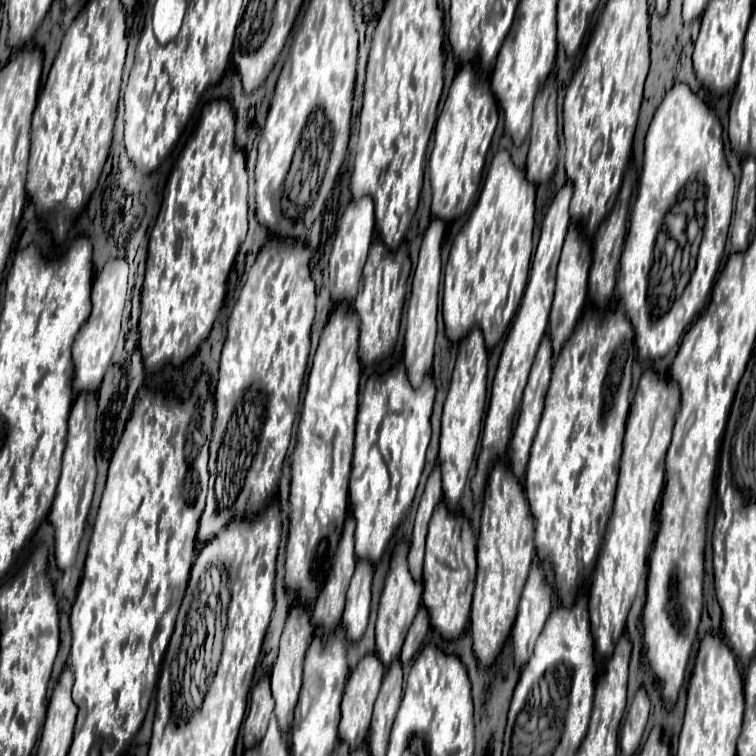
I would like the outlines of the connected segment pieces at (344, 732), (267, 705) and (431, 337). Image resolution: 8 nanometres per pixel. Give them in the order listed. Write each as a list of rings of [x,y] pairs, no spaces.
[[[375,653],[365,655],[357,667],[351,671],[349,679],[347,679],[347,687],[345,687],[345,695],[343,695],[343,703],[341,703],[341,723],[339,723],[339,739],[347,741],[351,749],[359,747],[369,731],[369,721],[371,721],[371,711],[373,711],[373,703],[377,699],[379,687],[381,687],[381,679],[385,673],[385,665],[381,665],[379,657]]]
[[[263,675],[251,689],[251,705],[243,721],[245,747],[253,747],[265,735],[271,713],[273,713],[273,695],[269,689],[269,677]]]
[[[433,217],[425,235],[423,235],[423,241],[421,241],[419,263],[417,263],[417,269],[415,269],[415,275],[413,275],[413,285],[411,285],[403,363],[405,363],[405,371],[407,371],[413,387],[419,387],[423,375],[429,373],[431,365],[433,365],[433,345],[435,345],[435,333],[437,333],[437,307],[439,307],[439,281],[441,281],[441,239],[443,239],[443,231],[445,231],[445,223],[437,221],[437,217]]]

